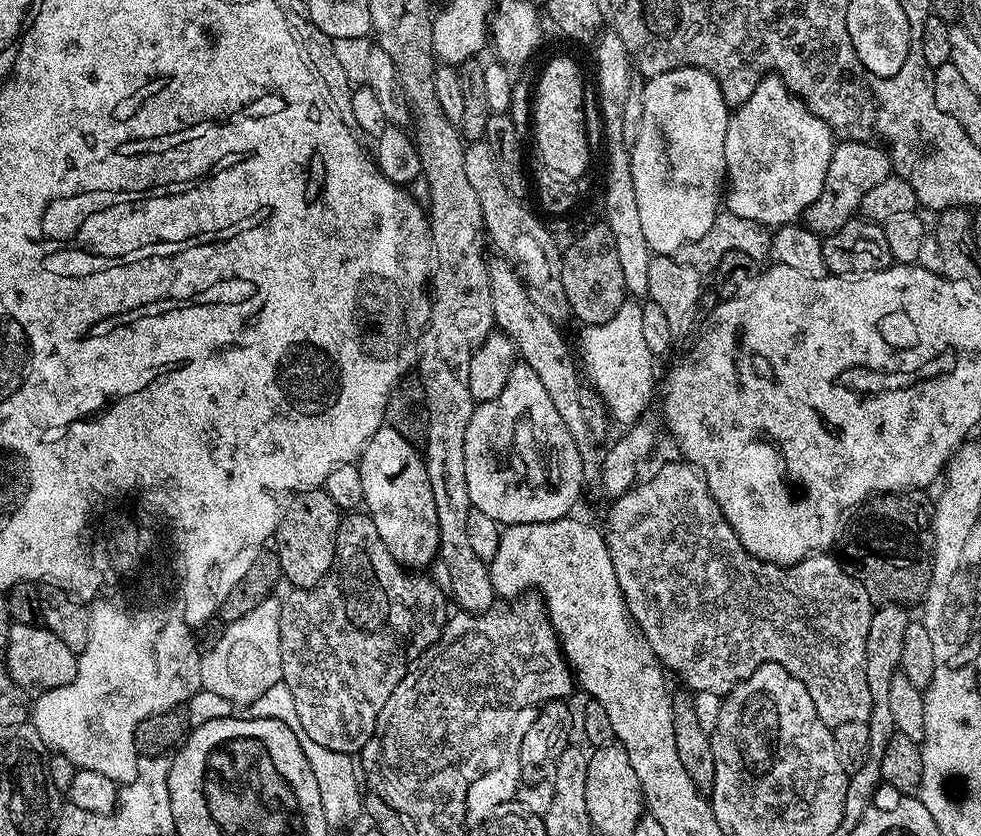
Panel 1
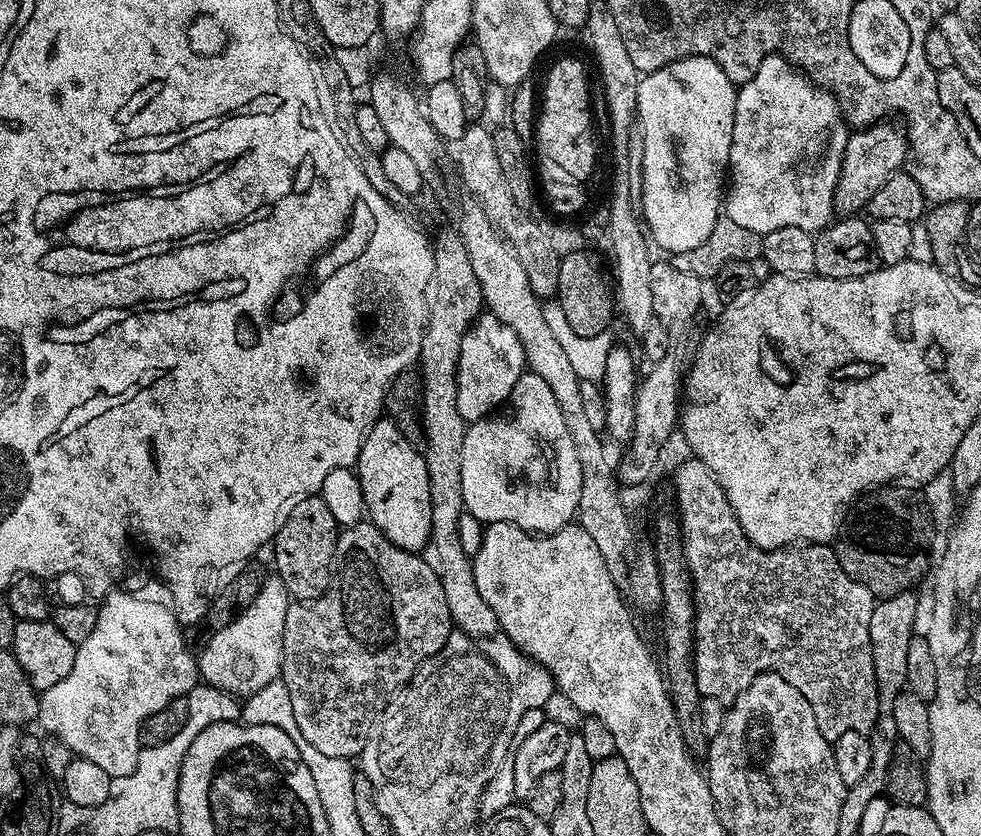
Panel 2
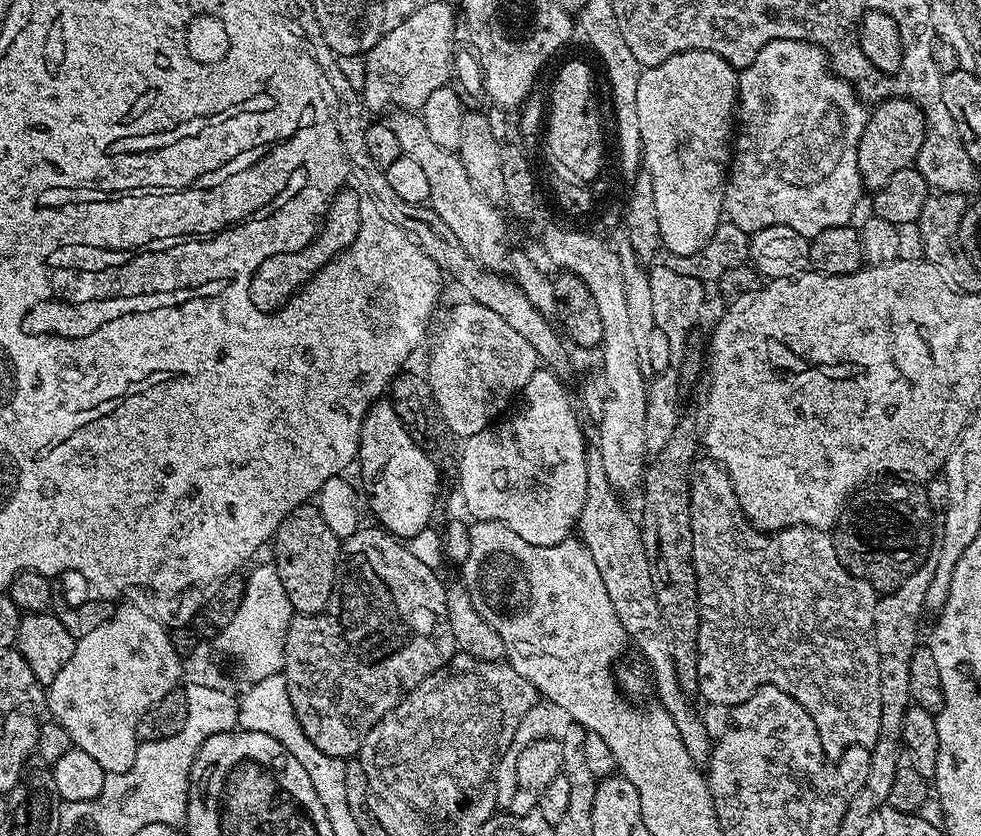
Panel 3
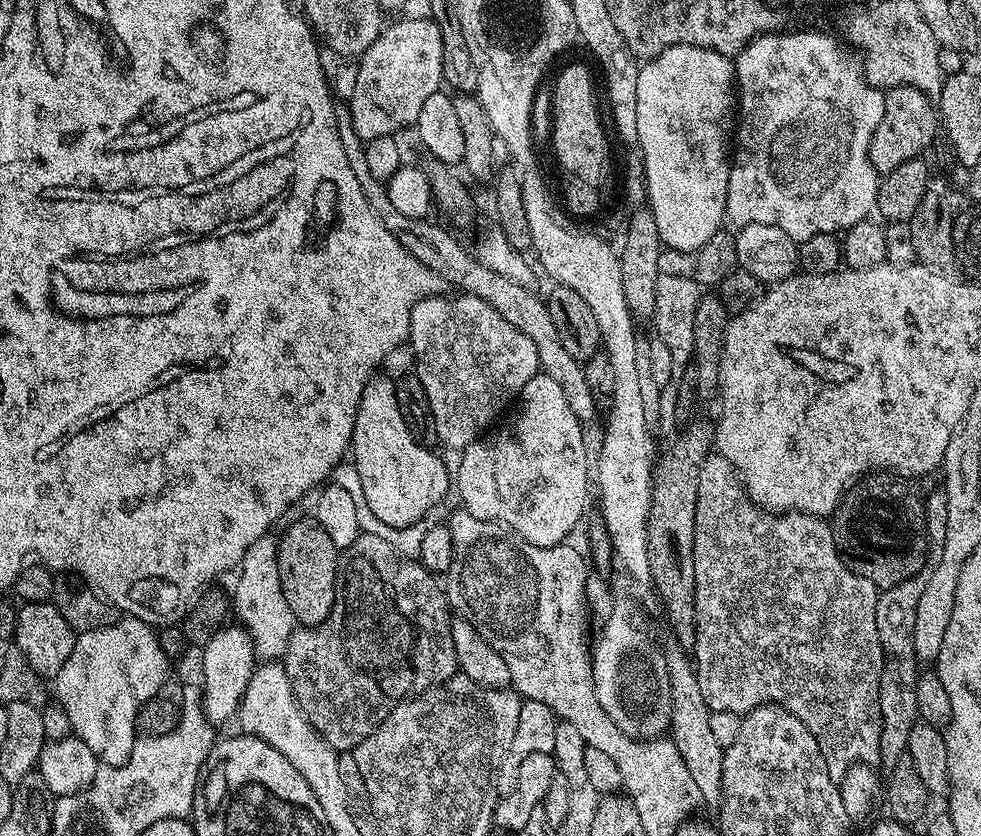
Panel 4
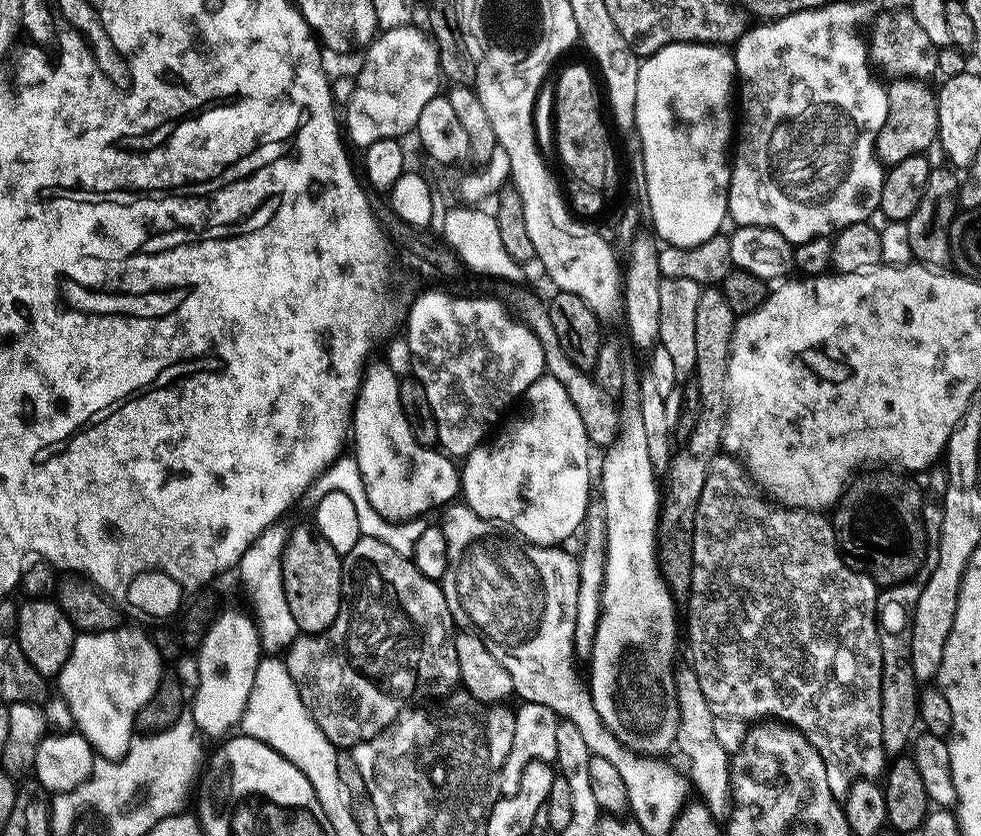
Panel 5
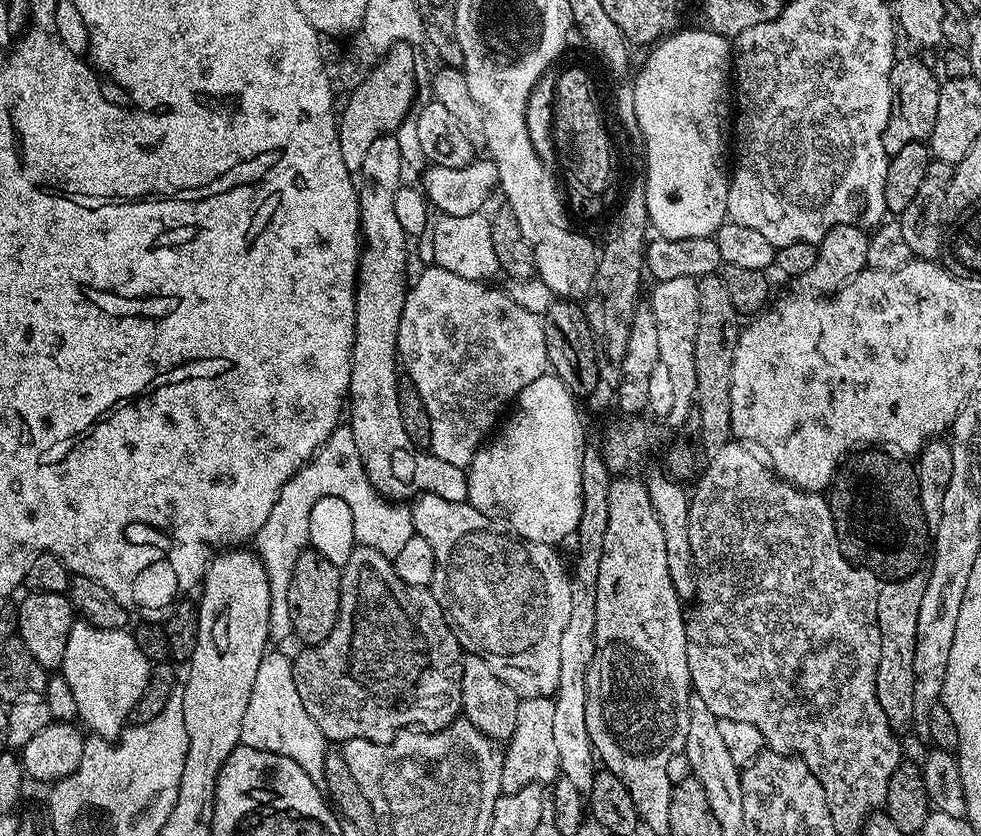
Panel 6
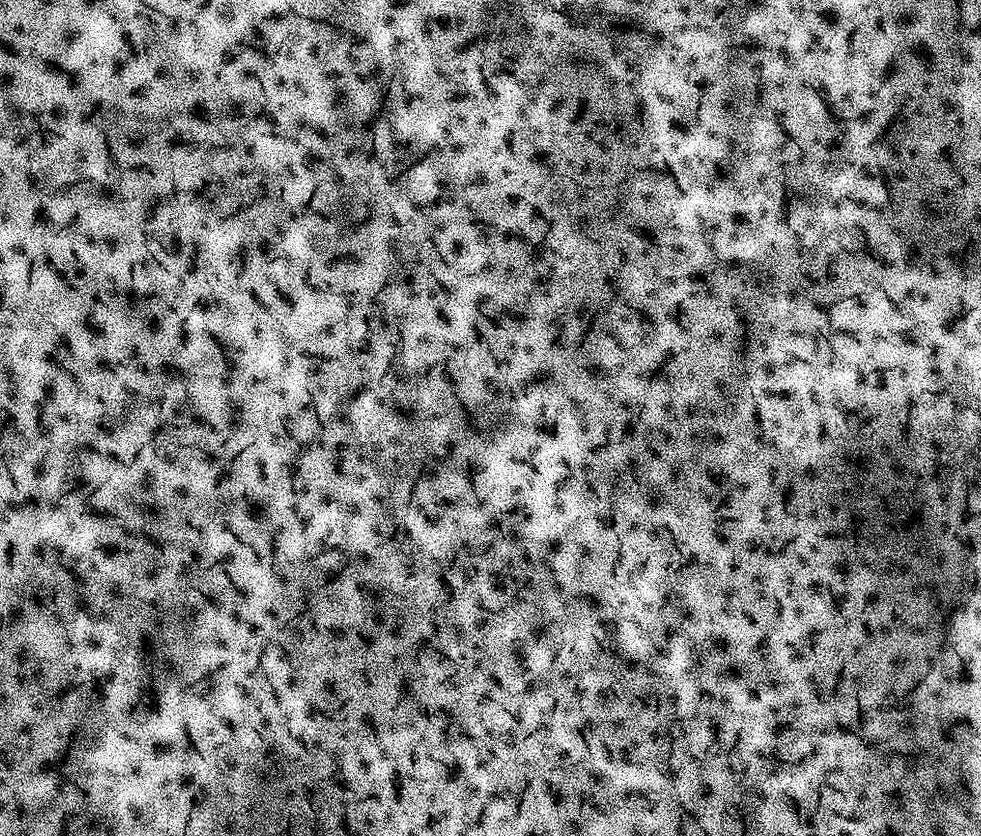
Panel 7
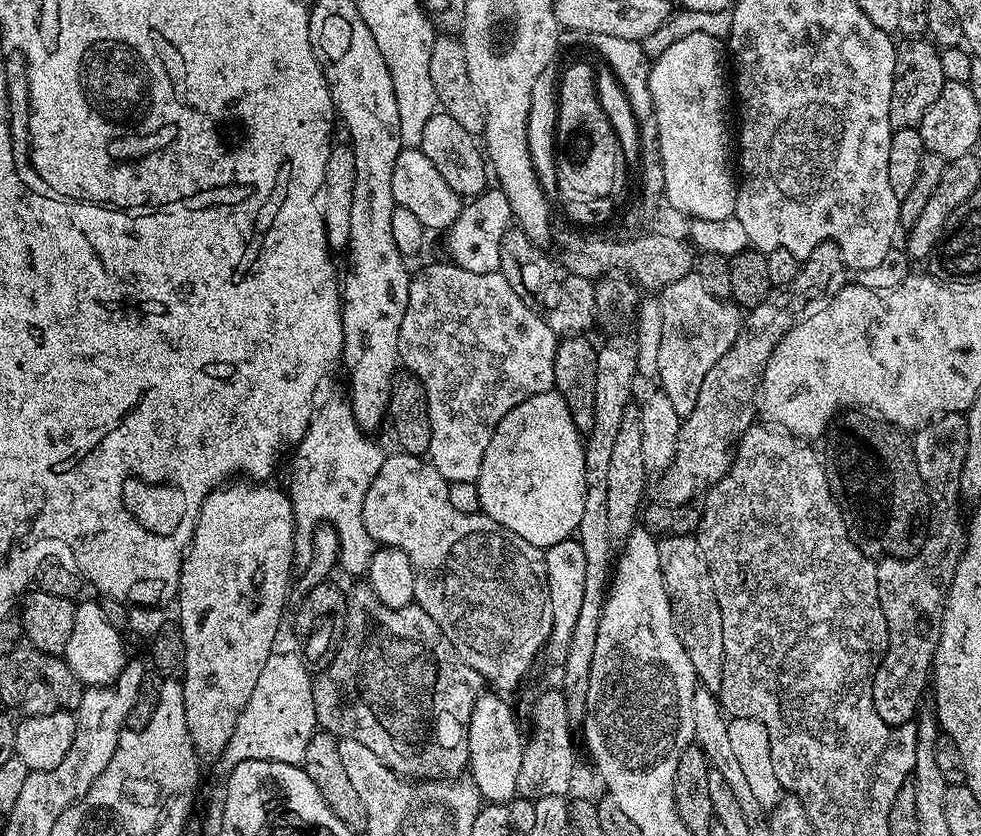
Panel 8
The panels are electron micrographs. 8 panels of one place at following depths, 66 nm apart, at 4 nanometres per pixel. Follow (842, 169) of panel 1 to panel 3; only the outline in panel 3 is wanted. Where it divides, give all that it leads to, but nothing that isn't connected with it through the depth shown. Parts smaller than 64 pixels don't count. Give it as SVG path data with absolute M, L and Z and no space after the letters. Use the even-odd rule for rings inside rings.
M892 96L889 100L879 101L871 109L858 142L858 170L863 187L869 190L881 188L890 182L893 174L898 174L898 170L913 167L923 141L924 115L917 104L906 96Z

